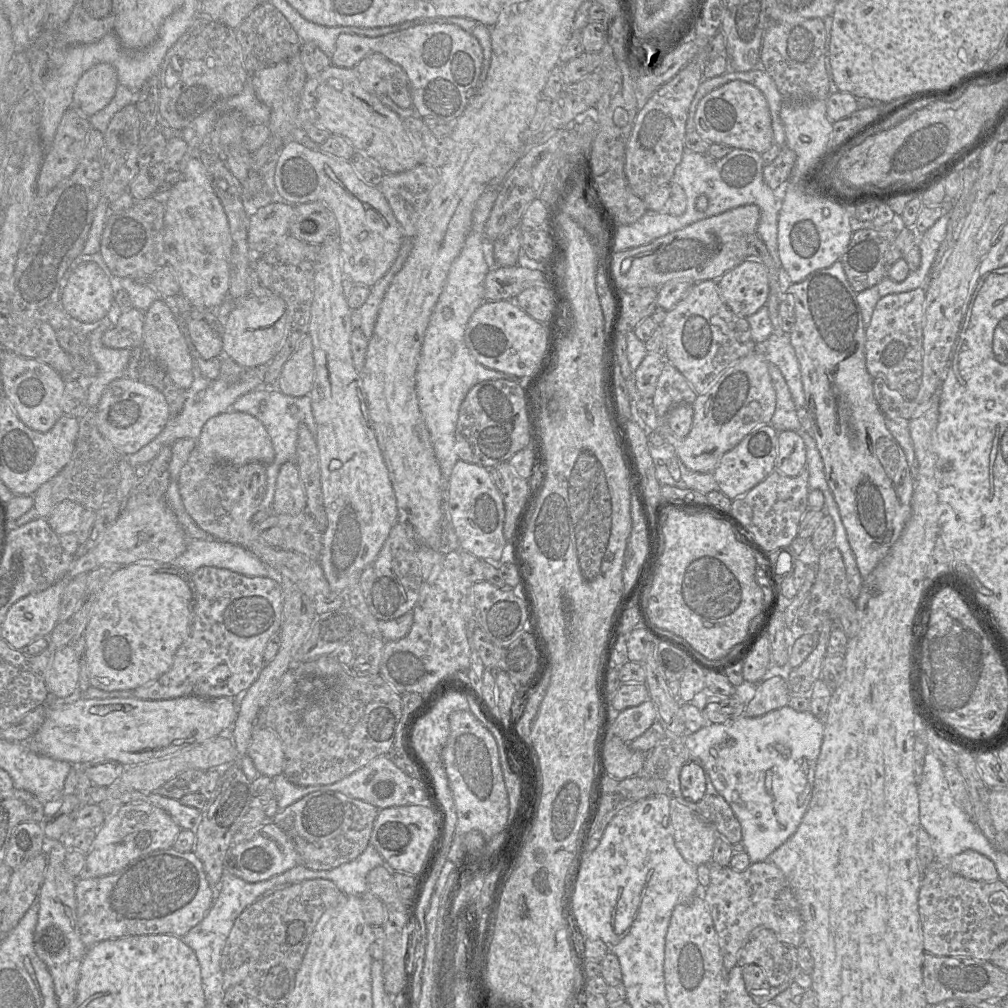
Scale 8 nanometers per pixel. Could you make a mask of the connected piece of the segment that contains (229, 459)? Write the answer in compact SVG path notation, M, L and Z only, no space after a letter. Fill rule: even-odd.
M231 410L210 418L204 424L196 447L207 458L235 465L257 462L267 466L275 458L272 442L263 424L250 414Z

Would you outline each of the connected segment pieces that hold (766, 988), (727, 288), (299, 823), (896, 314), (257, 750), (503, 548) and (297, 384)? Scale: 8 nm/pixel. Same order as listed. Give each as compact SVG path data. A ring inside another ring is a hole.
M748 964L742 967L742 975L746 990L758 1006L763 1006L789 987L784 983L778 987L772 986L766 979L763 969L756 964Z
M745 259L725 272L717 284L725 304L743 318L756 313L768 300L768 272L760 260Z
M316 791L279 811L273 824L282 829L291 839L297 853L297 865L313 870L330 870L357 858L369 846L374 821L380 809L338 791Z
M926 288L888 294L876 304L866 327L866 367L872 378L882 378L890 388L913 400L922 379L924 304Z
M255 730L247 755L261 775L275 777L283 773L285 760L283 744L274 730Z
M458 460L447 481L445 508L461 550L482 561L510 562L510 546L504 535L505 505L489 469Z
M309 335L298 342L296 350L284 364L275 381L280 392L291 397L308 396L314 383L313 347Z

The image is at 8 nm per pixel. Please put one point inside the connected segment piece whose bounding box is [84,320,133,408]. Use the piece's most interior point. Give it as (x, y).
(112, 363)

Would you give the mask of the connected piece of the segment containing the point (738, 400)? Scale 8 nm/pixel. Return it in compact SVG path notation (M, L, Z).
M757 348L754 352L740 359L727 368L718 378L712 388L704 395L698 395L693 408L693 424L689 434L679 438L664 419L657 415L652 399L641 398L636 408L642 422L663 437L666 443L672 445L686 468L694 472L713 472L721 457L733 449L741 440L758 426L769 424L776 408L776 392L769 374L770 362L765 354Z

